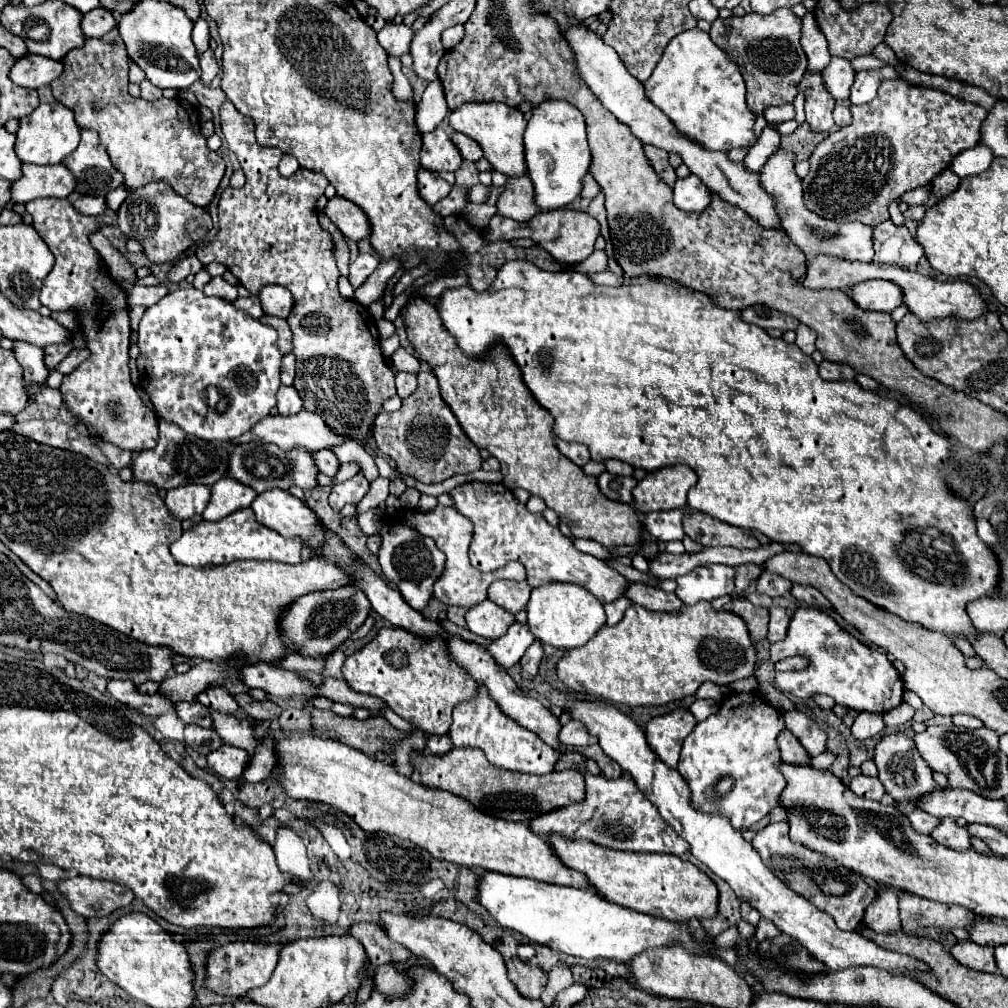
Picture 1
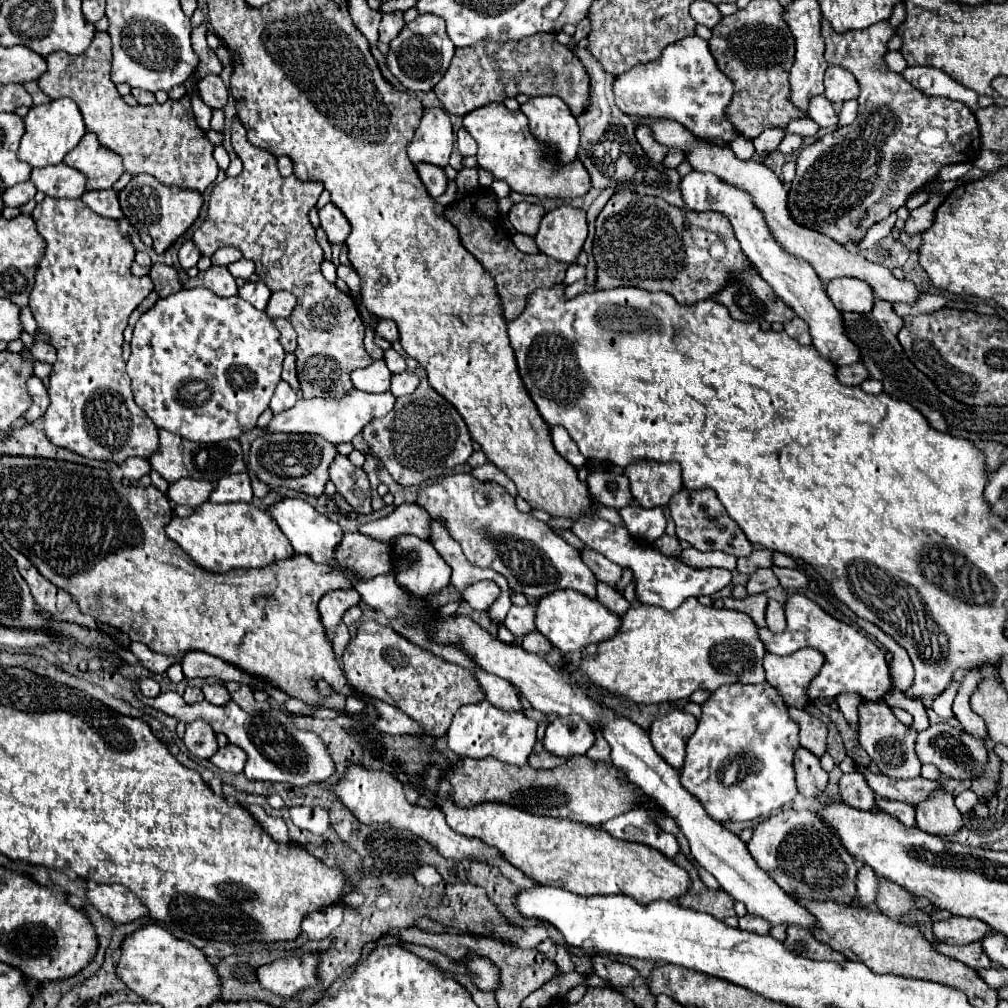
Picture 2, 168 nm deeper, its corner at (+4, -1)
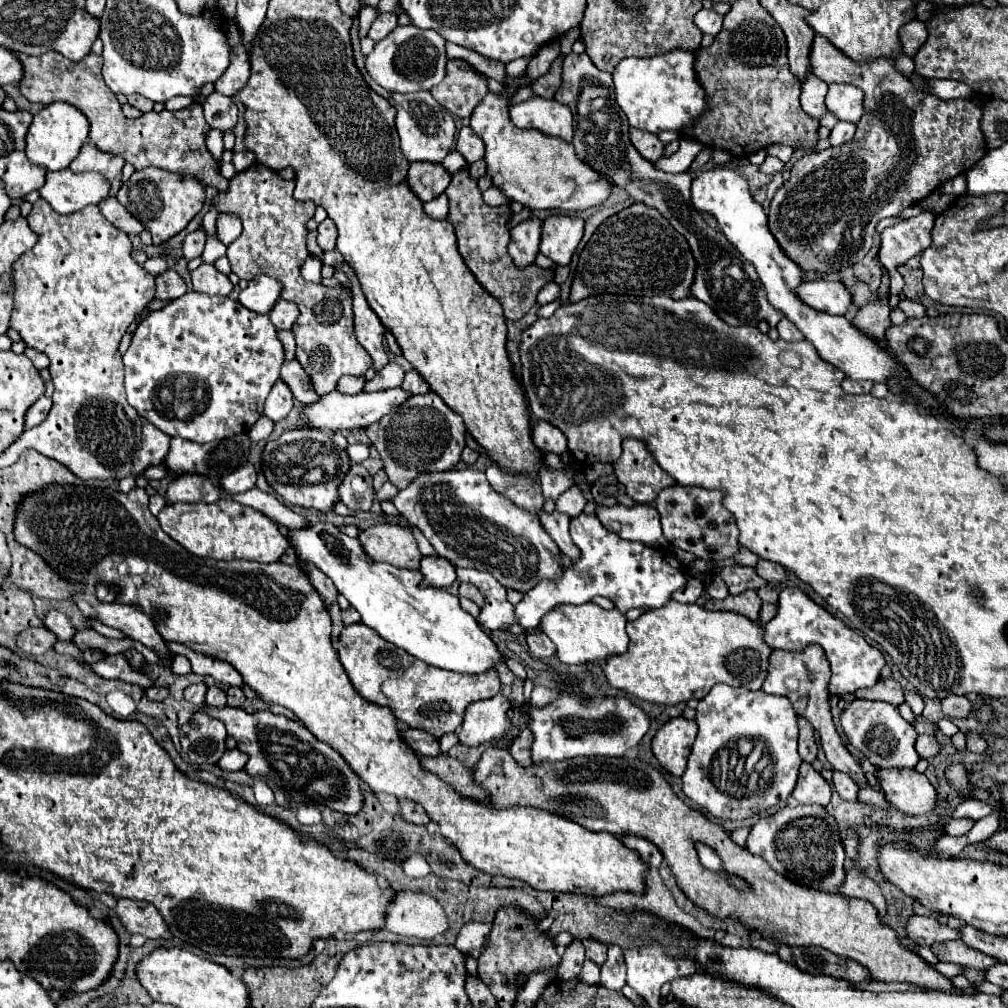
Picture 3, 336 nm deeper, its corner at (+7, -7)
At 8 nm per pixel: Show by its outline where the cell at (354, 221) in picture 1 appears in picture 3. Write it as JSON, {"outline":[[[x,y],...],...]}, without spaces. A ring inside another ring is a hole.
{"outline":[[[326,219],[318,225],[318,245],[322,251],[332,251],[336,247],[336,239],[338,239],[338,231],[336,225],[332,223],[332,219]]]}

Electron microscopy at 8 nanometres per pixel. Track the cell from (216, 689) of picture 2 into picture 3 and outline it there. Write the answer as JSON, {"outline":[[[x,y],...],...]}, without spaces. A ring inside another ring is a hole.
{"outline":[[[212,685],[206,693],[206,705],[210,707],[224,707],[226,705],[226,691],[224,687],[218,687],[218,685]]]}

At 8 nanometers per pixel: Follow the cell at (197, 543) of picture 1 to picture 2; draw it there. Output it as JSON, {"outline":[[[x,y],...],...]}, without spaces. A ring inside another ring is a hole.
{"outline":[[[203,503],[191,517],[173,517],[165,531],[167,537],[171,537],[191,557],[191,561],[195,561],[201,569],[215,573],[265,567],[273,561],[289,559],[293,555],[291,543],[283,531],[261,507],[253,503]]]}

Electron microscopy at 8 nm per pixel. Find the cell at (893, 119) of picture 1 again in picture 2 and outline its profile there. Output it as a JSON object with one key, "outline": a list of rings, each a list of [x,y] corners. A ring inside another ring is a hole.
{"outline":[[[823,19],[821,21],[821,37],[825,39],[825,59],[827,59],[827,63],[829,65],[839,65],[839,67],[847,69],[849,73],[853,73],[857,83],[859,83],[859,87],[861,87],[861,93],[859,93],[859,115],[857,115],[855,123],[839,127],[833,133],[823,135],[821,139],[817,139],[813,145],[807,145],[799,153],[799,157],[797,157],[797,175],[795,175],[795,179],[791,183],[791,189],[789,189],[789,211],[791,211],[791,215],[793,215],[793,219],[797,223],[801,223],[801,225],[805,225],[809,229],[815,229],[819,233],[825,233],[827,237],[835,239],[841,245],[847,245],[847,243],[857,243],[859,239],[863,239],[865,231],[871,225],[887,219],[891,211],[895,211],[901,205],[905,205],[907,197],[913,191],[921,189],[925,183],[933,181],[941,167],[945,167],[949,163],[973,163],[979,157],[981,145],[971,145],[971,137],[975,137],[975,135],[971,133],[971,111],[969,111],[969,107],[965,103],[959,103],[959,101],[953,101],[953,99],[947,99],[947,97],[929,97],[929,95],[921,93],[919,89],[915,89],[911,83],[907,83],[899,73],[893,73],[893,71],[889,71],[883,65],[883,55],[887,53],[887,41],[893,37],[893,29],[891,29],[889,21],[881,21],[879,25],[871,25],[871,29],[859,29],[859,31],[853,29],[851,33],[835,33],[835,29],[831,29],[827,25],[827,19]]]}

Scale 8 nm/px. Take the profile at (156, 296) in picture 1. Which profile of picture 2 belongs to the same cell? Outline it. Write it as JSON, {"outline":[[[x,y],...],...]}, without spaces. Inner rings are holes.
{"outline":[[[211,267],[209,271],[199,273],[195,279],[189,279],[183,283],[183,289],[191,289],[191,287],[207,287],[215,295],[221,295],[221,297],[237,295],[235,279],[227,271],[227,267]]]}

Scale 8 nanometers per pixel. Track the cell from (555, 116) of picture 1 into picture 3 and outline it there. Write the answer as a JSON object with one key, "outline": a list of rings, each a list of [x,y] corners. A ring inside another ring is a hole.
{"outline":[[[538,95],[510,105],[510,121],[520,129],[538,129],[544,135],[558,135],[564,141],[572,141],[574,135],[572,111],[556,99]]]}

